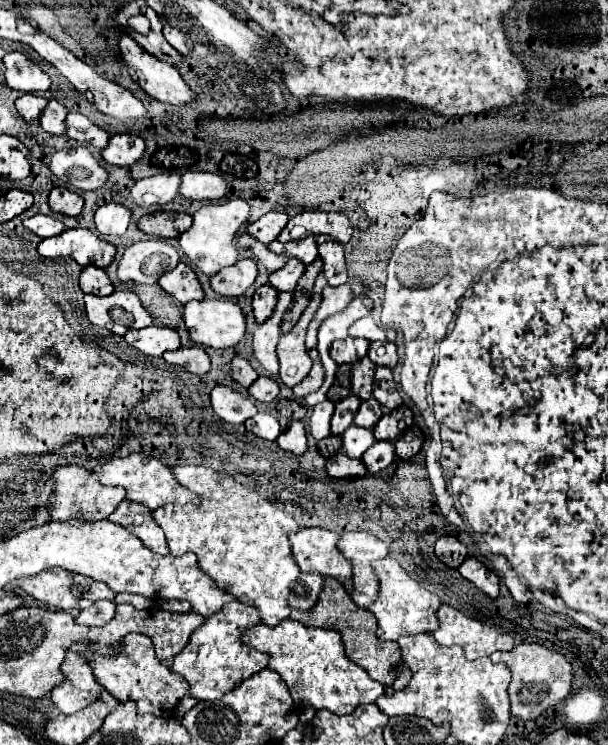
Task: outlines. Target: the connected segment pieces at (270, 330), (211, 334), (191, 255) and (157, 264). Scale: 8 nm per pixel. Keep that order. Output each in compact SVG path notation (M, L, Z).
M282 292L278 296L278 304L276 304L276 310L274 314L264 322L260 324L256 330L254 330L254 356L258 358L258 362L268 370L268 374L272 378L278 376L278 358L276 358L276 344L278 344L278 338L280 338L280 322L282 322L282 316L284 312L288 310L292 302L292 292Z
M202 300L184 306L190 340L208 348L232 348L246 332L246 316L236 300Z
M234 198L222 204L204 204L204 208L200 208L194 214L194 224L190 230L186 230L178 240L180 240L180 248L182 252L188 256L188 260L192 264L196 264L206 276L214 276L218 274L222 268L232 266L238 262L238 250L234 246L234 236L238 232L238 228L248 220L248 212L250 206L248 202Z
M168 240L134 242L120 260L118 278L134 284L156 284L158 278L176 268L178 262L180 254Z

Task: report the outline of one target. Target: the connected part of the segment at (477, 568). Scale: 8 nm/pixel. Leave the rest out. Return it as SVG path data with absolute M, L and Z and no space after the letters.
M468 558L458 570L460 570L460 574L466 580L470 580L476 588L486 592L490 598L498 596L498 582L500 582L500 578L492 570L488 570L480 560Z

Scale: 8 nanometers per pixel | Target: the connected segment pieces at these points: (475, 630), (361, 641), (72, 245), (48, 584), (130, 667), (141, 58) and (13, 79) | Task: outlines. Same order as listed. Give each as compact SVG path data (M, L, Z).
M442 604L438 610L438 630L432 634L440 644L462 646L466 658L490 656L496 650L512 650L516 640L508 634L500 634L490 624L472 620L460 610Z
M326 578L320 600L312 610L308 610L308 612L296 610L296 612L290 614L290 618L304 624L304 626L316 626L316 628L320 626L320 628L326 628L326 630L340 632L346 654L352 662L356 662L358 666L364 666L372 680L376 680L380 684L386 684L386 686L394 684L396 666L402 664L402 654L400 654L398 642L380 642L380 638L376 636L376 618L372 616L372 612L356 606L352 602L352 598L346 594L344 586L336 578Z
M88 228L64 230L60 236L46 238L40 242L38 252L42 256L72 256L80 266L106 268L116 256L116 248L102 240Z
M48 568L36 576L26 578L26 582L20 582L18 586L32 598L56 610L78 608L78 598L70 592L72 572L64 568Z
M128 634L122 644L124 646L122 646L122 652L118 656L92 654L84 644L76 644L76 646L72 646L72 650L84 654L90 660L96 680L100 680L100 684L116 700L120 700L120 702L132 700L140 714L152 714L152 716L166 718L166 720L174 718L174 708L184 698L184 694L188 692L188 682L182 676L176 676L176 672L172 672L166 664L162 664L156 658L154 644L148 636Z
M120 32L118 36L118 52L124 66L130 70L132 80L148 96L174 106L192 102L196 98L196 94L184 84L184 80L172 64L148 54L126 32Z
M10 52L4 56L6 84L22 94L44 94L50 90L48 74L28 60L22 52Z

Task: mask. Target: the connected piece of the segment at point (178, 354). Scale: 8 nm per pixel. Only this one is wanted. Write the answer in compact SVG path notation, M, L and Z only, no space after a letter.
M200 346L180 348L180 350L174 350L174 352L164 352L164 360L168 364L178 364L178 366L182 366L188 372L198 374L198 376L202 376L210 370L210 358Z

